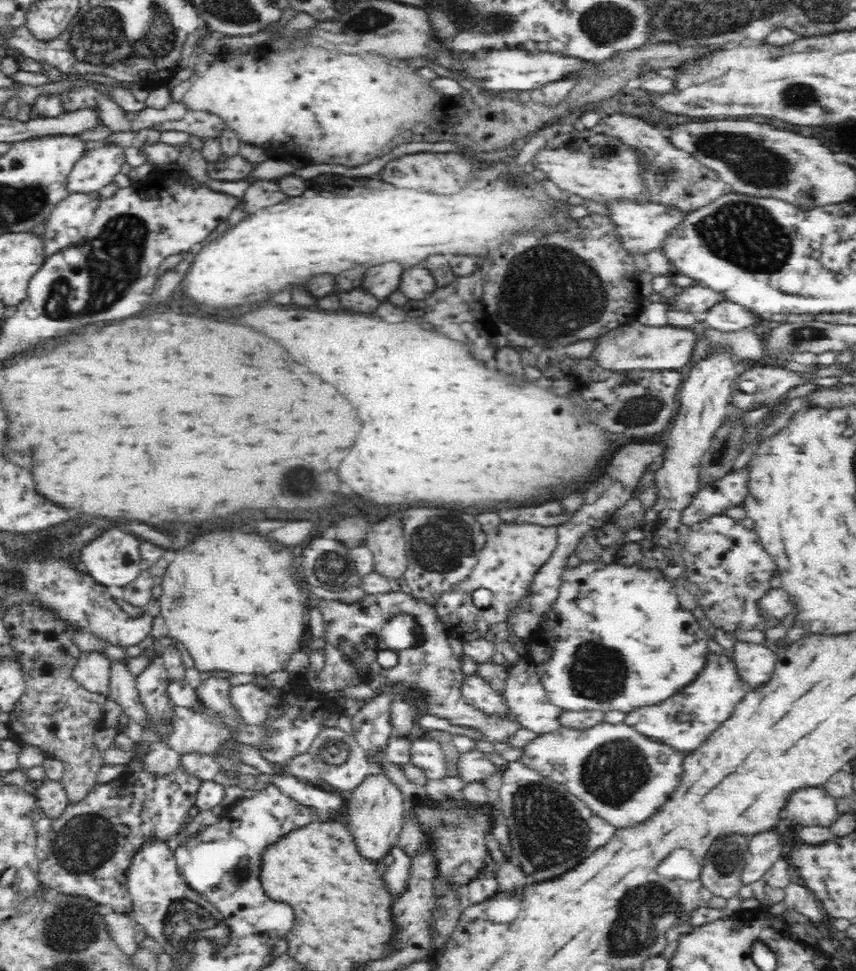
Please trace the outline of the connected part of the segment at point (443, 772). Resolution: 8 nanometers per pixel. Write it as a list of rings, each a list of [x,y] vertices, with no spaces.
[[[417,734],[412,736],[411,763],[421,768],[430,780],[442,781],[453,771],[444,753],[436,738],[425,738]]]

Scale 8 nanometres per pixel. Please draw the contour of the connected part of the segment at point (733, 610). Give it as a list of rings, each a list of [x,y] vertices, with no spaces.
[[[720,513],[690,526],[684,560],[688,578],[704,590],[700,606],[706,616],[712,618],[708,624],[734,633],[737,629],[754,628],[763,632],[766,625],[775,623],[762,618],[756,608],[756,600],[771,587],[770,580],[777,572],[775,562],[765,551],[757,534],[742,521]]]

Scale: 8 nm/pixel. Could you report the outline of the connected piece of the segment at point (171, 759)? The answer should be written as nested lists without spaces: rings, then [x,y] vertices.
[[[149,736],[149,746],[142,767],[155,774],[170,774],[182,766],[179,763],[178,751],[168,746],[166,741]]]

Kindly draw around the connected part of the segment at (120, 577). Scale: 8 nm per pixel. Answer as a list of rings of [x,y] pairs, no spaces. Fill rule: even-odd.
[[[108,530],[96,540],[88,542],[88,546],[82,550],[82,560],[78,562],[82,570],[89,574],[98,584],[114,590],[117,587],[126,586],[134,582],[142,573],[142,555],[140,555],[140,540],[136,540],[130,534],[124,534],[120,530]]]

